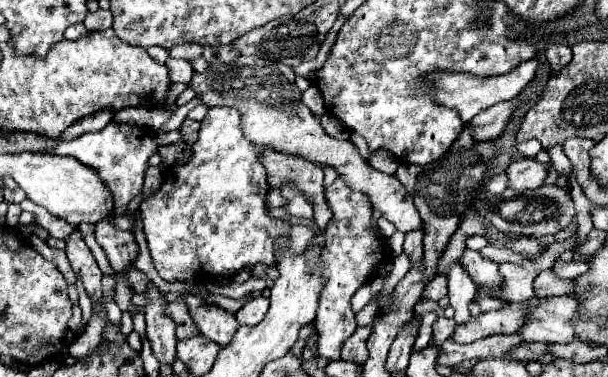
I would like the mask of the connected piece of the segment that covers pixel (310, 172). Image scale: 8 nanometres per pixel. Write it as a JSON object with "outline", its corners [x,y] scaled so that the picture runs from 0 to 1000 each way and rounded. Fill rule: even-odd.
{"outline":[[[438,395],[428,406],[428,432],[434,438],[434,448],[441,459],[444,496],[461,501],[470,485],[480,485],[480,491],[487,491],[487,501],[493,501],[507,523],[507,533],[516,544],[520,597],[533,613],[546,581],[546,554],[539,549],[539,533],[533,523],[530,443],[523,443],[510,427],[497,427],[490,416],[474,416],[474,411],[454,406],[447,395]]]}

